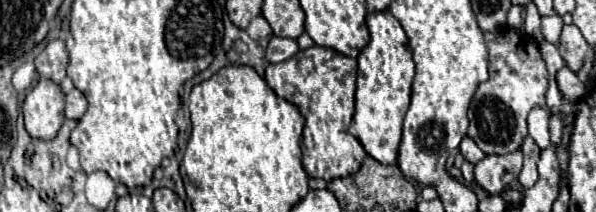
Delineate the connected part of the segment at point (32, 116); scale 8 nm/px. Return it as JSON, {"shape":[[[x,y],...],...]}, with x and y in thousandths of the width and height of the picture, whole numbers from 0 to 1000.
{"shape":[[[65,377],[65,396],[45,443],[39,481],[42,604],[52,651],[86,660],[106,594],[109,443],[86,377]]]}

